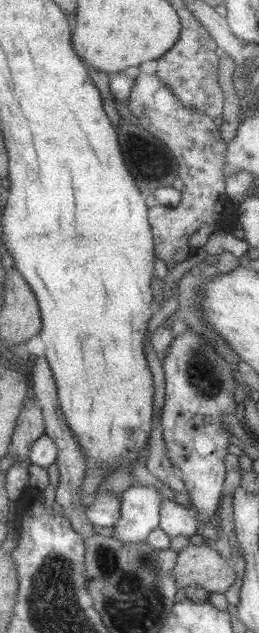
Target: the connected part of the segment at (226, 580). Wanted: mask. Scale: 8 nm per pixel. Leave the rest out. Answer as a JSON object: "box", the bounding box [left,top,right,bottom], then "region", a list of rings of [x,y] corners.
{"box":[173,545,236,594],"region":[[[188,545],[178,553],[173,570],[180,587],[198,585],[209,594],[224,594],[236,582],[229,560],[223,560],[217,550],[208,546]]]}

